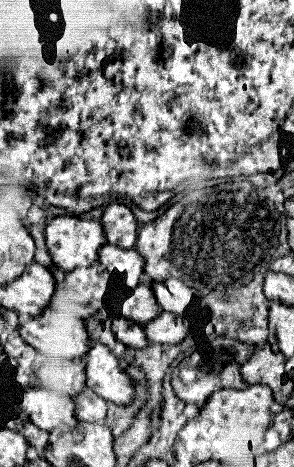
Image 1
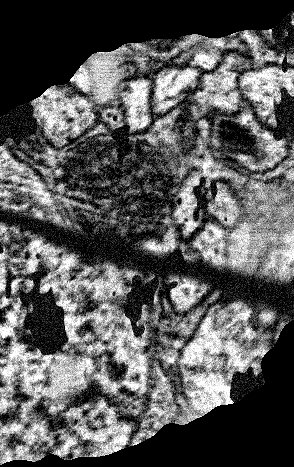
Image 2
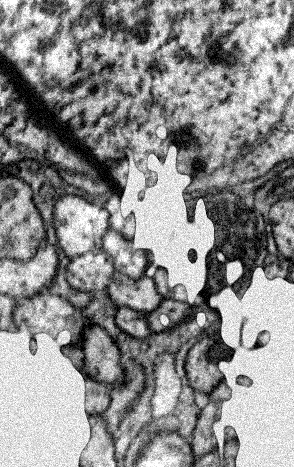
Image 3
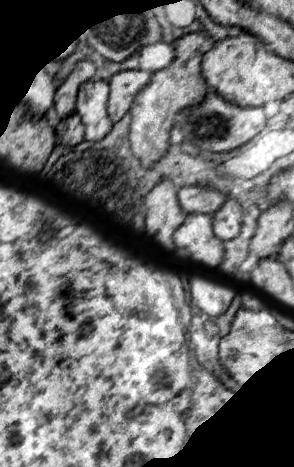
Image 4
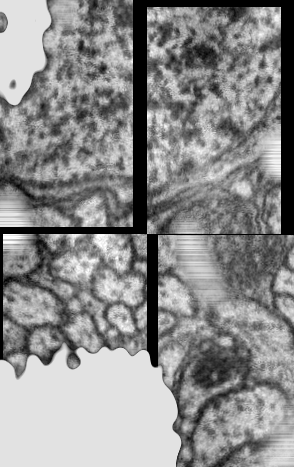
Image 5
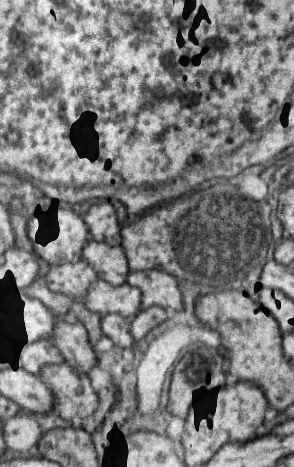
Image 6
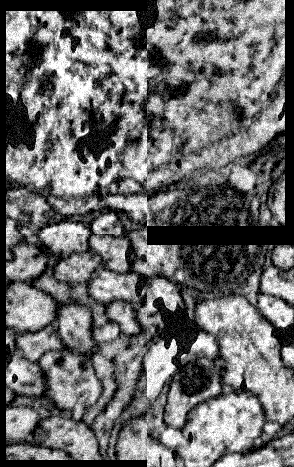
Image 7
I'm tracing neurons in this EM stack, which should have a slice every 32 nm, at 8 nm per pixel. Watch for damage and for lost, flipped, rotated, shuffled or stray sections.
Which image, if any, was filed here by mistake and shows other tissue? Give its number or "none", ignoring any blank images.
none

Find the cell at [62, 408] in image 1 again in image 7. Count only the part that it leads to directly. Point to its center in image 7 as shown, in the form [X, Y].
[22, 377]

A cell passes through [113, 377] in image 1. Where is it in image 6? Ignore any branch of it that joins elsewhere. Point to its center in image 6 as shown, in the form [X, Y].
[73, 341]

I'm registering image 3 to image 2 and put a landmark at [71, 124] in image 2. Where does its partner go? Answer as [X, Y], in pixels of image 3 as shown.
[289, 232]

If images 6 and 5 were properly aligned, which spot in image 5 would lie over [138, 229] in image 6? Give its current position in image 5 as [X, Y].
[126, 222]

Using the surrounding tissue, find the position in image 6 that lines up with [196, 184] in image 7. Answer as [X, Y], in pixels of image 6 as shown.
[207, 196]

